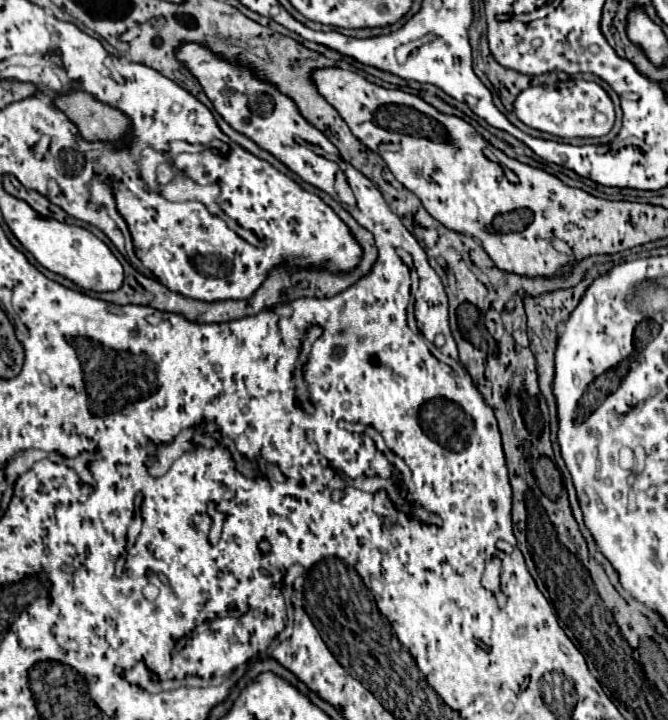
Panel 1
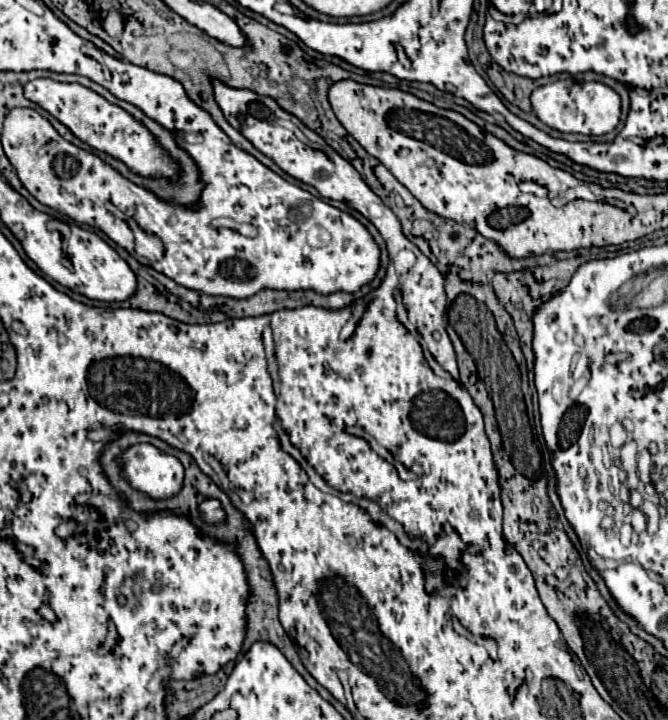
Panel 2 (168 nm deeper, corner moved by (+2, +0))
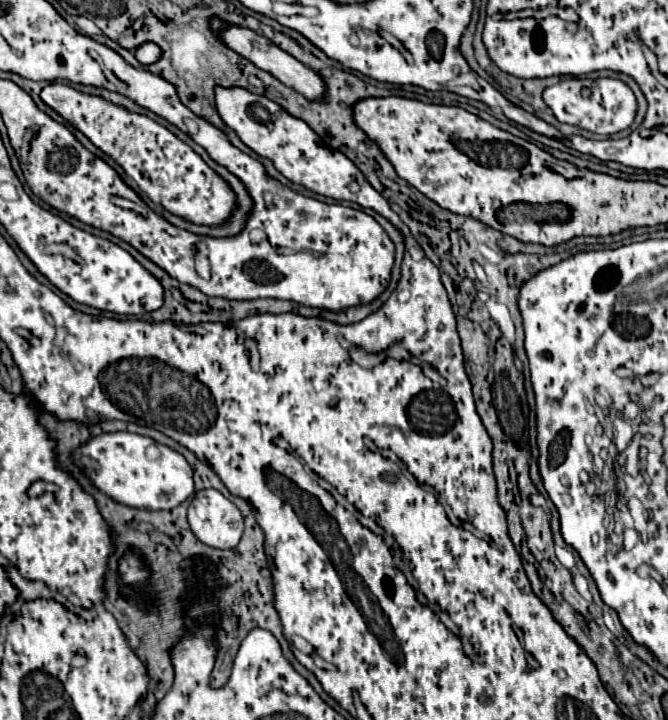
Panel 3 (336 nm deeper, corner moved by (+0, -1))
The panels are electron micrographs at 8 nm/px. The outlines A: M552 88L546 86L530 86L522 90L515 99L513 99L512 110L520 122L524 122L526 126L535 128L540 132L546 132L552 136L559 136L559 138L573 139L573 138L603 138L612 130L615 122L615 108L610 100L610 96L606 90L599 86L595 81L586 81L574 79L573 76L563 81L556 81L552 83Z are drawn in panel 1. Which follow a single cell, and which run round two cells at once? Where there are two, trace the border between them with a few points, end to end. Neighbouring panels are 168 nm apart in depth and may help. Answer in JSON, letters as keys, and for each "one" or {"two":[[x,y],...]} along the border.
{"A":"one"}

